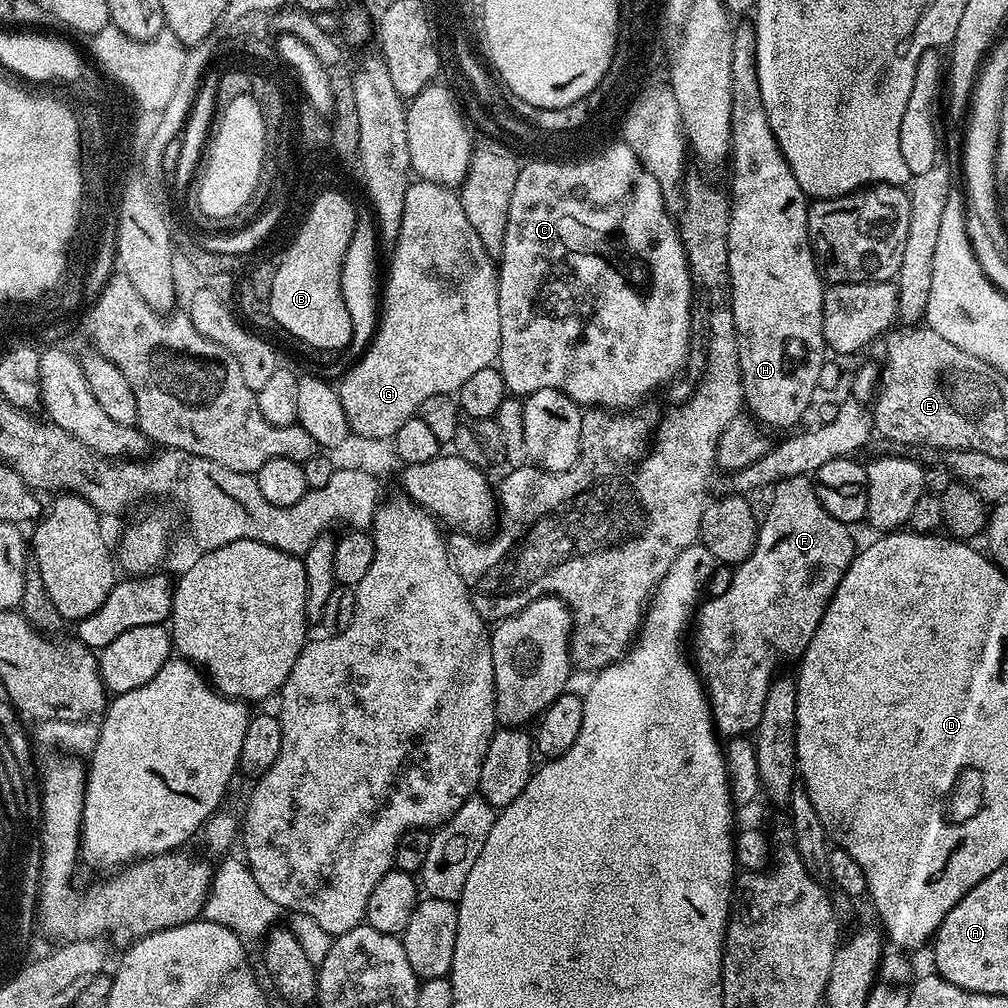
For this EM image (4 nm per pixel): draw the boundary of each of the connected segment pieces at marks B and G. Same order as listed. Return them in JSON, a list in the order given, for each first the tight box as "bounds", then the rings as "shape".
[{"bounds":[270,190,358,352],"shape":[[[329,190],[321,193],[315,197],[312,202],[311,208],[307,210],[305,215],[305,226],[303,227],[304,233],[296,240],[296,245],[291,247],[288,251],[288,260],[282,262],[282,267],[280,267],[280,276],[274,277],[274,290],[272,291],[272,303],[270,304],[270,316],[280,328],[285,328],[290,335],[296,340],[301,340],[304,344],[309,344],[312,348],[321,348],[324,352],[336,352],[339,348],[342,350],[347,349],[351,342],[351,320],[349,311],[346,310],[345,299],[342,298],[342,266],[344,265],[344,259],[346,258],[346,250],[350,246],[352,241],[352,235],[354,234],[354,226],[356,225],[356,213],[358,211],[357,205],[354,206],[346,197],[340,192],[335,192],[335,190]]]},{"bounds":[338,179,502,439],"shape":[[[417,179],[409,183],[406,190],[406,206],[402,210],[402,226],[398,238],[391,245],[392,265],[388,268],[388,281],[382,284],[382,311],[378,316],[378,327],[371,343],[364,349],[362,355],[357,359],[356,365],[341,378],[338,383],[342,410],[346,412],[346,422],[349,429],[355,435],[362,438],[389,439],[395,436],[398,426],[406,422],[412,416],[417,415],[426,402],[434,394],[459,393],[462,382],[471,378],[477,370],[486,370],[493,367],[500,359],[500,343],[502,342],[502,321],[498,318],[498,286],[496,285],[497,265],[494,263],[493,253],[488,252],[483,245],[482,238],[478,238],[477,231],[466,218],[466,212],[462,208],[459,195],[451,187],[443,184],[435,184],[429,180]]]}]

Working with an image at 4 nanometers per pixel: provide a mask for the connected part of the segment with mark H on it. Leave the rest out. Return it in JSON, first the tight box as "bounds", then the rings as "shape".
{"bounds":[728,23,826,429],"shape":[[[751,23],[735,25],[730,77],[733,102],[730,105],[732,192],[728,210],[728,287],[744,404],[765,429],[792,428],[803,418],[804,411],[813,407],[820,387],[822,366],[826,363],[822,334],[822,302],[826,284],[808,237],[809,197],[804,195],[802,186],[798,186],[798,178],[794,178],[794,170],[790,170],[774,138],[774,130],[770,130],[766,106],[762,106],[756,65],[756,30]]]}

